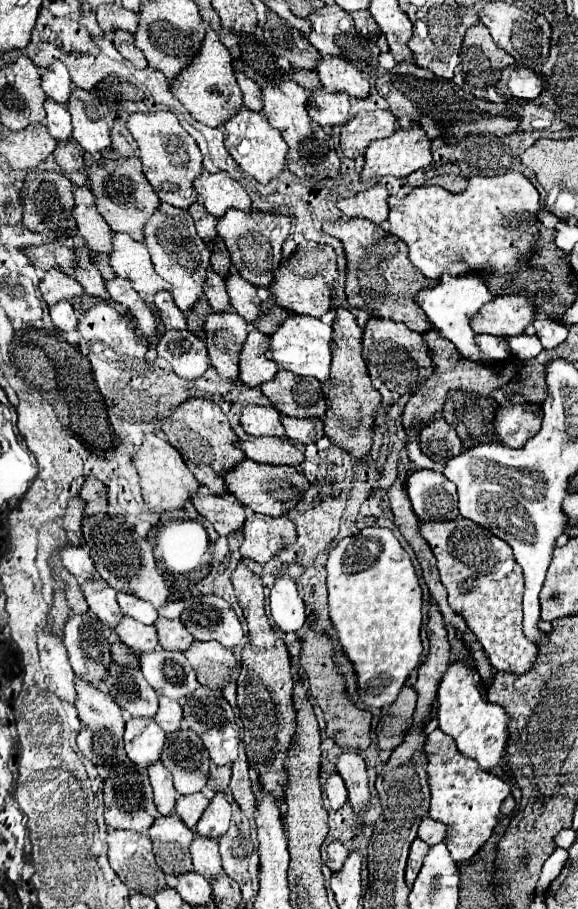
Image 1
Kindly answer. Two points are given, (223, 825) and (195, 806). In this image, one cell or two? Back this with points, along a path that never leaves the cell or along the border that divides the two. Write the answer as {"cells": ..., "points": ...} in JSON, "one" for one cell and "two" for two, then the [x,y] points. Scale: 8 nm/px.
{"cells":"two","points":[[195,830],[198,821],[201,820],[203,812],[205,812],[205,810],[209,807],[210,800]]}

